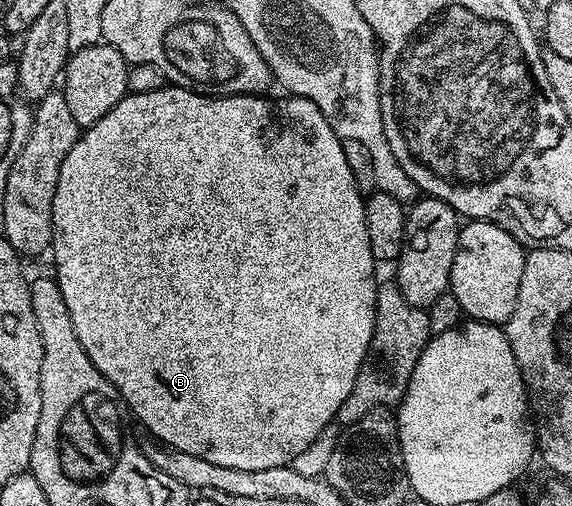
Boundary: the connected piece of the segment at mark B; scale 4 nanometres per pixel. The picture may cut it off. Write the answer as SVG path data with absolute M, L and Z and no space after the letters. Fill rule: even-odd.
M166 86L159 90L151 90L147 94L129 92L122 100L99 122L84 129L78 135L75 146L67 150L67 158L63 158L63 166L59 166L59 182L55 186L53 199L53 242L51 257L57 263L55 279L61 287L63 302L71 314L71 322L75 326L75 334L87 350L91 362L105 377L113 383L118 397L124 407L137 415L137 420L150 432L150 437L156 438L162 445L178 452L195 454L199 458L207 458L207 462L215 462L215 466L235 466L235 470L267 470L267 466L283 466L292 464L295 454L307 450L315 438L323 430L323 426L334 423L339 406L351 394L351 386L355 386L355 378L365 361L369 343L373 337L373 323L377 317L377 286L378 277L373 277L375 261L371 254L371 238L367 234L367 218L365 217L366 197L355 186L355 177L347 167L347 157L343 154L343 141L335 134L329 124L329 119L311 102L302 96L286 95L286 100L264 100L264 95L250 94L248 96L202 96L200 92L188 92L186 88Z

